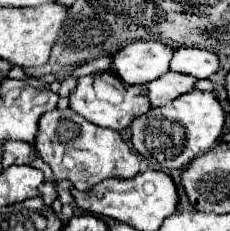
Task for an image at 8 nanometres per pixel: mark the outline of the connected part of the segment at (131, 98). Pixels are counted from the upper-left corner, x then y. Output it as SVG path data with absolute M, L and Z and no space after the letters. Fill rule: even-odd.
M100 72L100 74L88 74L88 76L78 80L76 90L70 94L70 108L74 112L78 112L80 116L84 116L88 122L94 122L98 126L106 126L106 128L112 128L112 130L120 132L120 130L128 128L136 116L142 116L142 114L150 112L152 104L150 104L146 86L142 86L142 84L130 86L130 84L118 80L118 76L114 72ZM104 84L110 86L118 94L118 98L120 98L118 102L108 102L104 98L104 88L106 88Z

